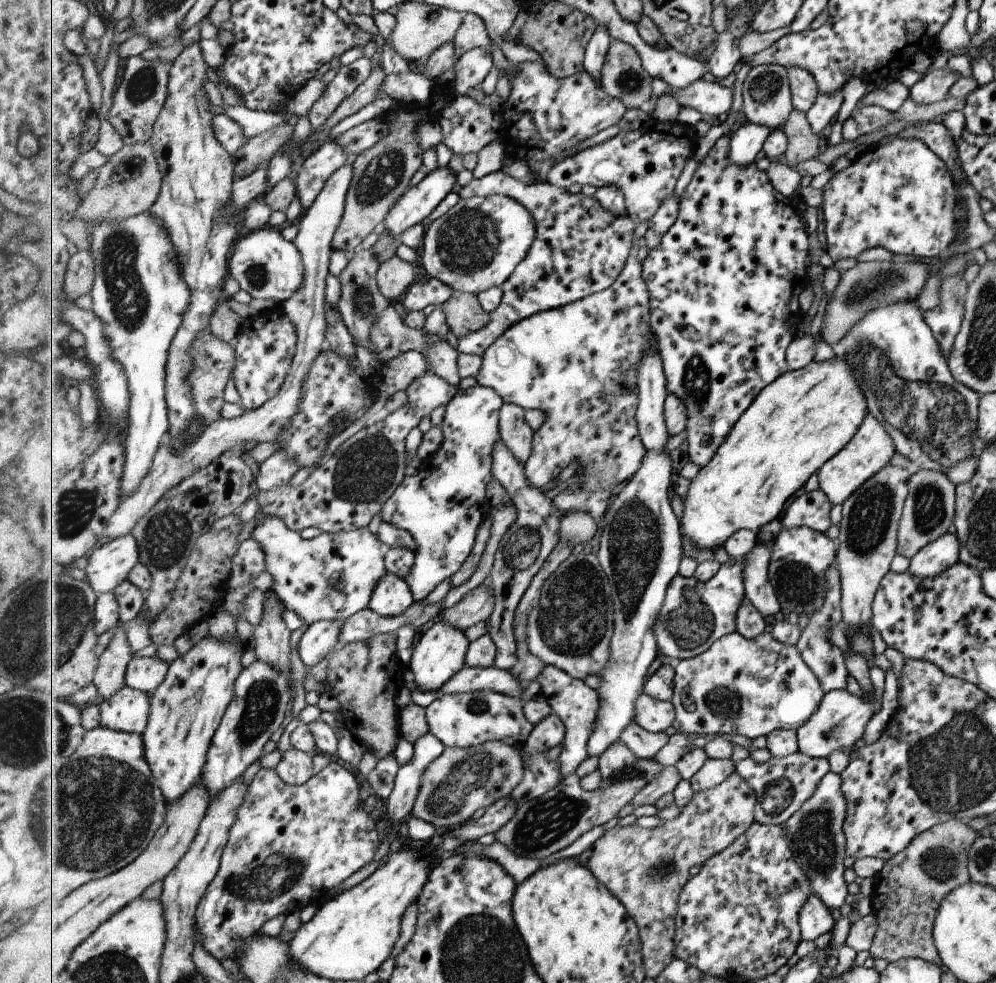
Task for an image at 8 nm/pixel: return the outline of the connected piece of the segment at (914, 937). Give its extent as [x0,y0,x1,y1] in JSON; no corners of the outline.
[868,818,979,965]

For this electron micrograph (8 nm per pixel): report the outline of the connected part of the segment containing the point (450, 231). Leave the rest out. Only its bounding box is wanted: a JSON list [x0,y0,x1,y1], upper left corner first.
[420,194,537,295]

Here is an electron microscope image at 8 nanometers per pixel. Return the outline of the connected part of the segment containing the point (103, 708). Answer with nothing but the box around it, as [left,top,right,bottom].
[99,684,152,735]

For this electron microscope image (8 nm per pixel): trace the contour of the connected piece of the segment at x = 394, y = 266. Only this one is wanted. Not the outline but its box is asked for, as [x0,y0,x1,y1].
[376,254,417,301]

